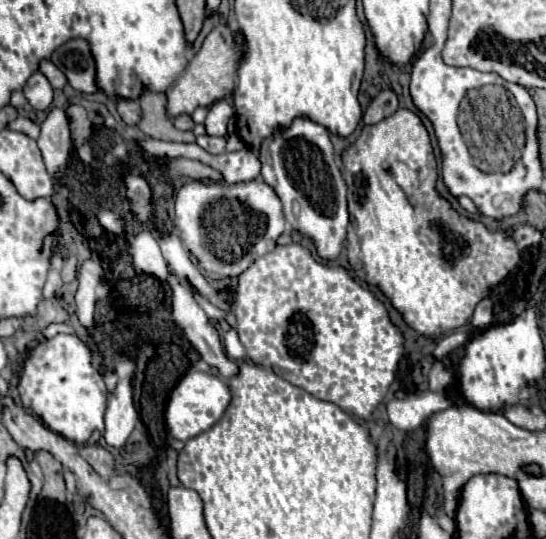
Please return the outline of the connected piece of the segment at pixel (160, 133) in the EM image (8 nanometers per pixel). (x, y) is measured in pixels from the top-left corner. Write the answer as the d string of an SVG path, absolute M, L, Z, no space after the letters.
M152 92L152 108L142 114L142 122L138 122L140 130L150 138L170 140L170 142L194 142L192 132L178 130L172 120L166 116L166 96Z

